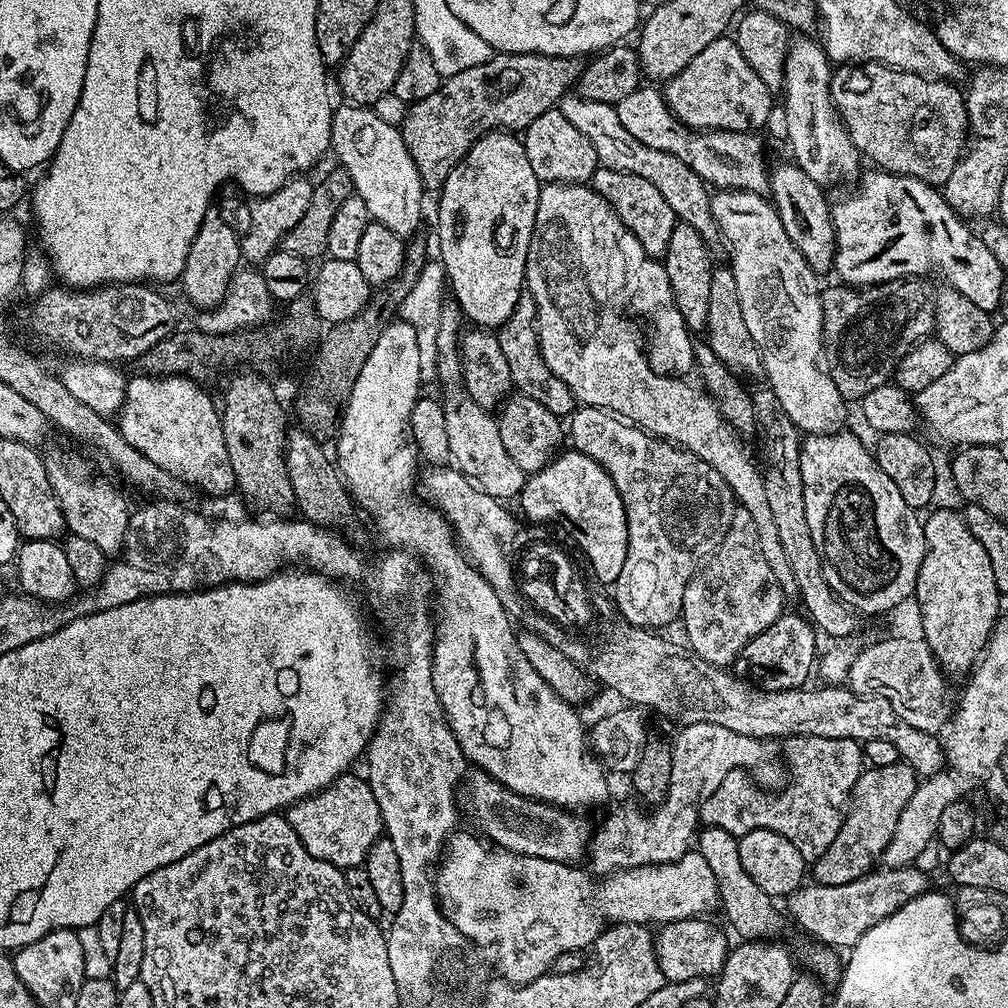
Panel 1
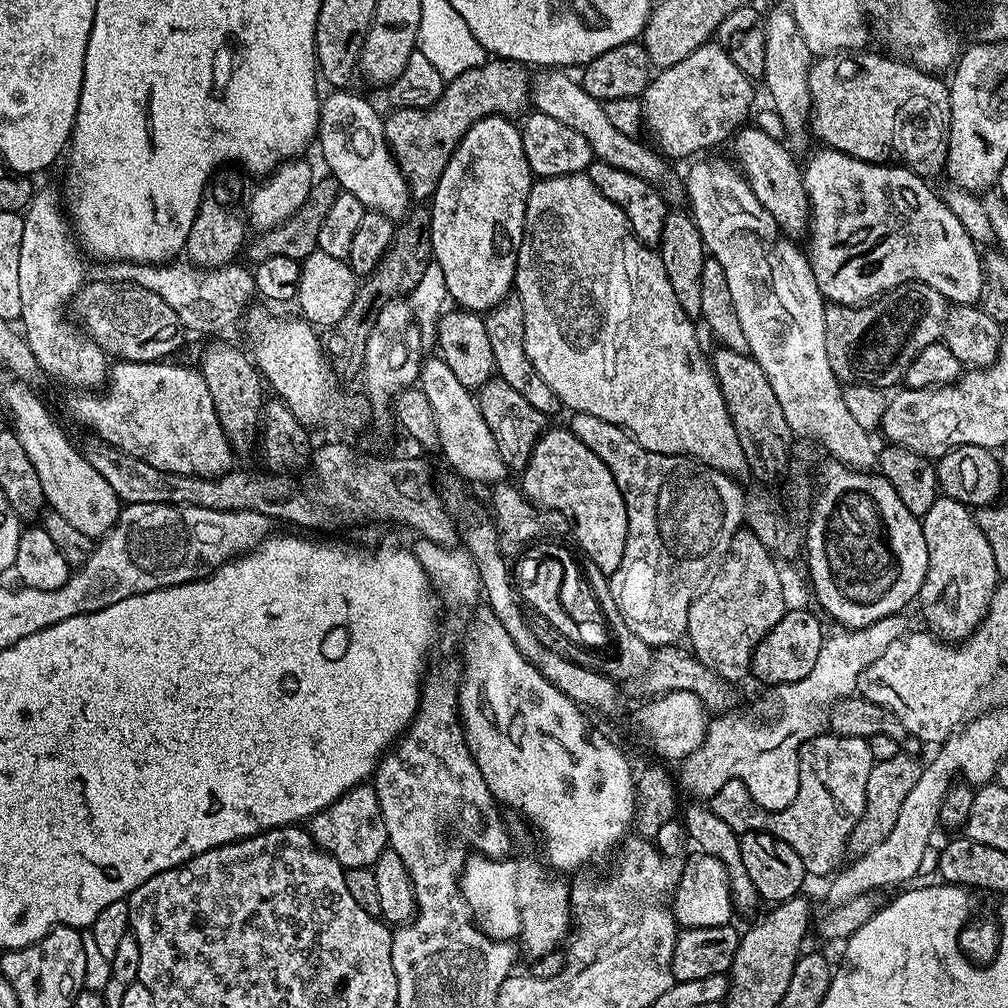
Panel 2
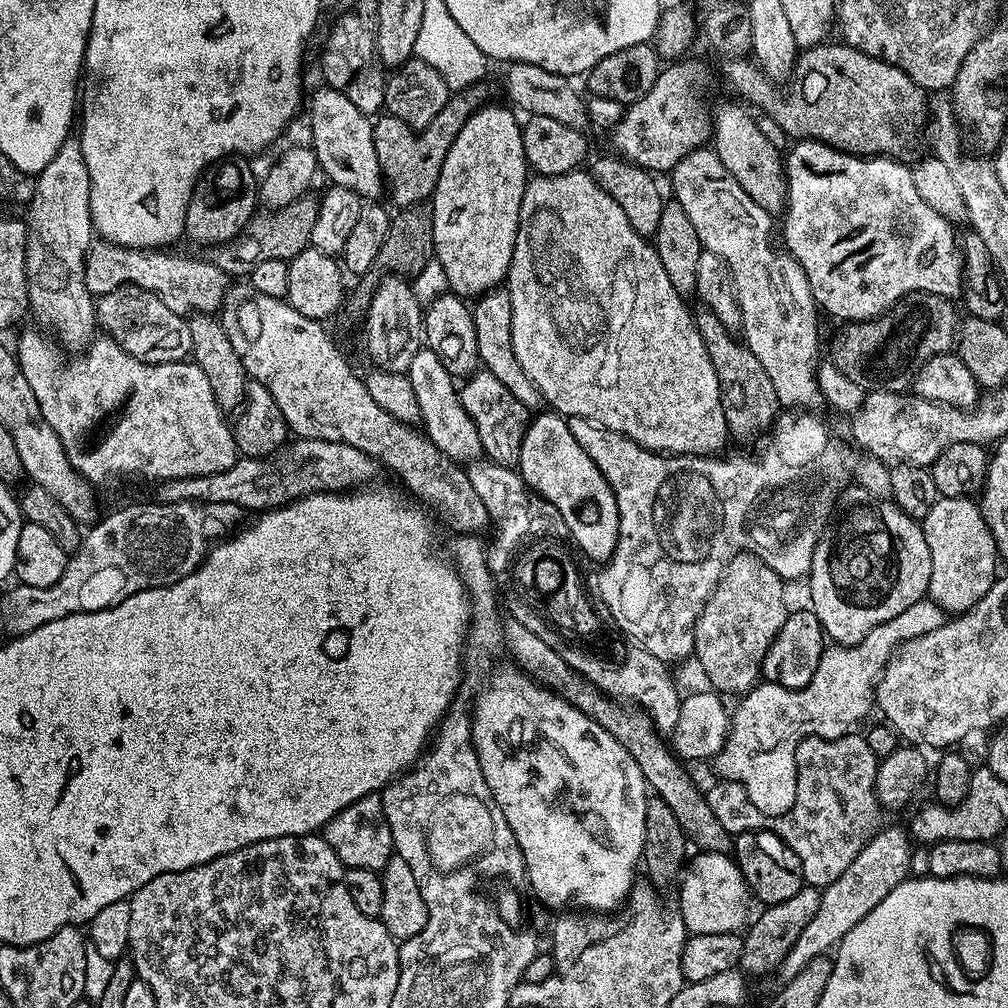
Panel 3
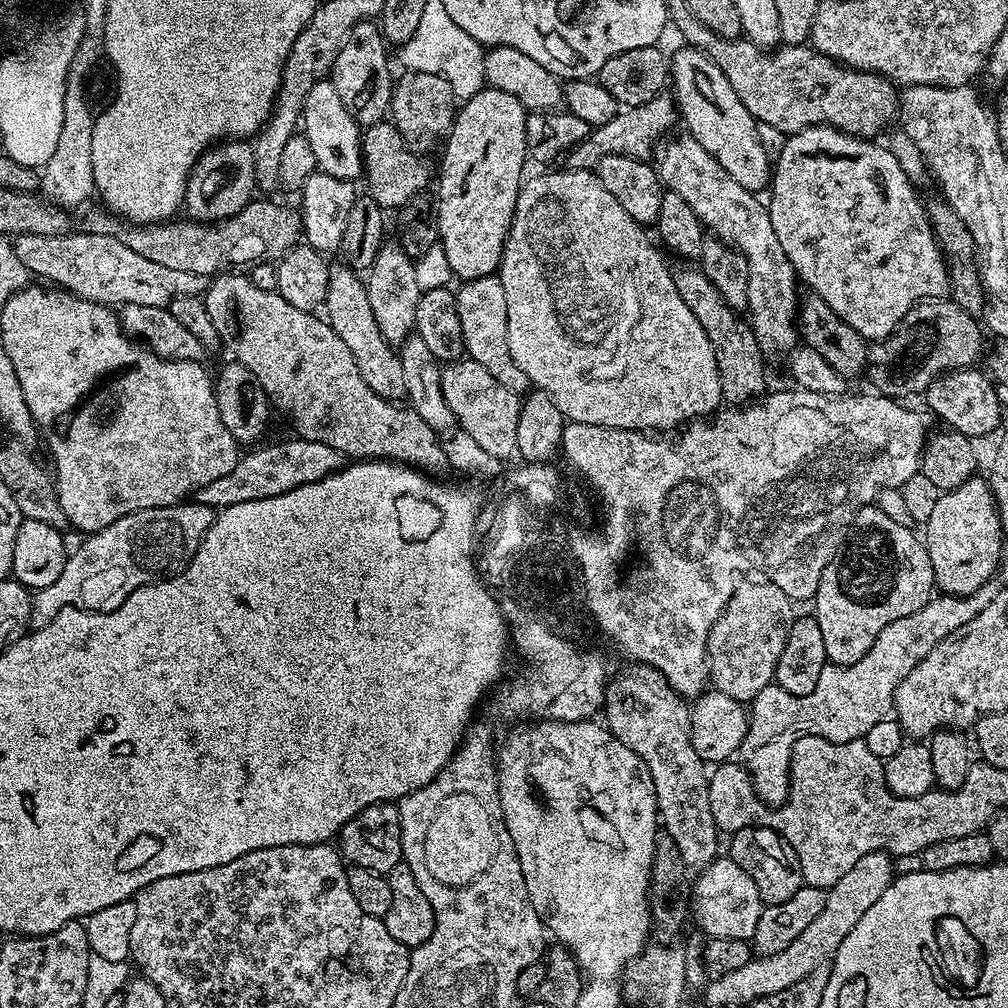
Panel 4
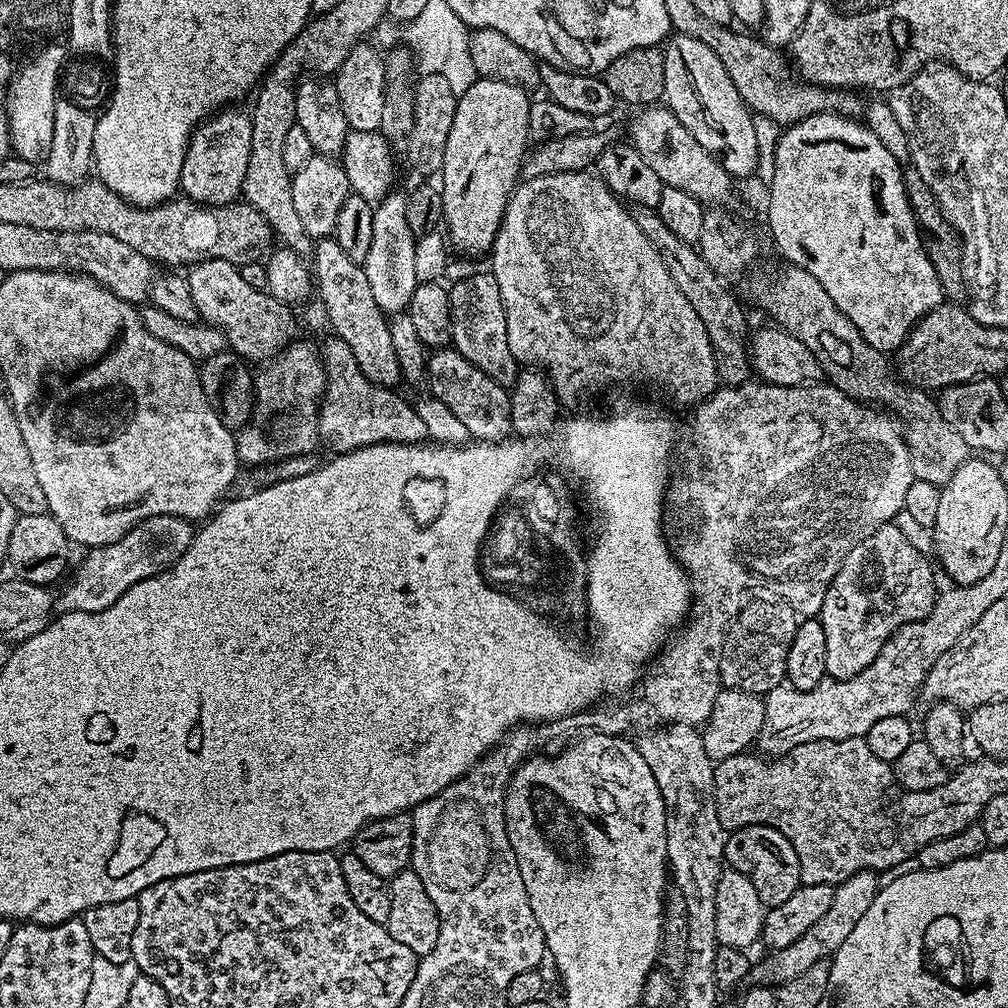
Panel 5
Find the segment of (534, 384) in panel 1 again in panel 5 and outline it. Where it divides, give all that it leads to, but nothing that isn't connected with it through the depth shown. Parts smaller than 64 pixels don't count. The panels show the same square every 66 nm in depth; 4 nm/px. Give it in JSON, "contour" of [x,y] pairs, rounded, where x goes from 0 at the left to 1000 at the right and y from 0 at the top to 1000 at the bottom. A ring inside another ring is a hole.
{"contour":[[[487,269],[472,270],[469,274],[460,274],[452,283],[444,286],[444,299],[446,300],[446,319],[448,320],[447,344],[452,346],[462,359],[474,363],[478,371],[490,375],[490,379],[507,383],[514,376],[514,359],[510,351],[506,351],[506,339],[502,335],[502,308],[498,300],[498,292],[494,288],[494,280],[488,275]]]}

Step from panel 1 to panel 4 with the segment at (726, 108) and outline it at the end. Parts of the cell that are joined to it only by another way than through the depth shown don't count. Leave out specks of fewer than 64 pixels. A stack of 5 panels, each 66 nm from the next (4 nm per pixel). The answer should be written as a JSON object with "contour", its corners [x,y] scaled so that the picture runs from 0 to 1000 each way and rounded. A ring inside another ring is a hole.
{"contour":[[[663,93],[650,95],[645,101],[628,107],[616,106],[609,113],[609,117],[605,117],[605,121],[601,121],[601,125],[586,128],[583,136],[575,143],[570,143],[562,152],[563,166],[590,168],[593,160],[601,153],[621,153],[625,157],[646,160],[656,142],[655,134],[665,130],[670,123],[673,123],[673,108],[670,98]]]}

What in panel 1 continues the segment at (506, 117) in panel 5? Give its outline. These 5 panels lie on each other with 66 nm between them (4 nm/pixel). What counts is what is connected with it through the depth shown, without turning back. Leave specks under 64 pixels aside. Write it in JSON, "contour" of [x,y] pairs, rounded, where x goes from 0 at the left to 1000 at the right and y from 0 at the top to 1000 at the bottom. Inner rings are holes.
{"contour":[[[493,129],[491,131],[483,131],[480,135],[475,135],[472,138],[470,145],[466,145],[466,149],[454,161],[454,165],[450,165],[450,169],[446,169],[439,187],[436,188],[437,207],[433,210],[433,230],[437,233],[435,257],[440,263],[443,285],[446,287],[447,293],[448,290],[452,293],[449,294],[451,302],[456,305],[456,309],[460,311],[461,314],[471,324],[481,327],[496,326],[504,318],[506,312],[510,312],[510,304],[514,304],[514,296],[522,288],[520,281],[522,252],[526,248],[526,236],[530,228],[530,216],[534,212],[534,196],[536,195],[537,186],[537,179],[532,176],[530,168],[526,165],[526,157],[522,157],[519,138],[507,130]]]}

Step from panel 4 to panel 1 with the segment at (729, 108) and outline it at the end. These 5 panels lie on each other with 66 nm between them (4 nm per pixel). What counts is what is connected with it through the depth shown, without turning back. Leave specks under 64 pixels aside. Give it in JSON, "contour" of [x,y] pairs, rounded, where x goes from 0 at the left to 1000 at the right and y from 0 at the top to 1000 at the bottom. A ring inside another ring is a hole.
{"contour":[[[789,161],[774,163],[765,168],[762,176],[764,201],[776,220],[776,228],[788,240],[788,244],[800,256],[800,260],[812,272],[824,271],[829,256],[829,229],[825,223],[823,198],[817,195],[818,188],[804,173],[800,173]]]}

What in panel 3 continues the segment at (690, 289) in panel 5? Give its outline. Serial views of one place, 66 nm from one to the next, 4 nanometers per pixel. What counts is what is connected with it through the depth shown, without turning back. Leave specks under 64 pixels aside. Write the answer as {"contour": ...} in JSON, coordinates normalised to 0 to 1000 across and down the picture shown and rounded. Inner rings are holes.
{"contour":[[[702,305],[689,307],[690,322],[700,339],[700,351],[704,351],[704,359],[708,359],[708,367],[712,371],[712,383],[716,403],[720,411],[723,430],[736,437],[742,437],[749,429],[761,430],[769,421],[776,402],[768,391],[768,379],[764,379],[764,371],[760,371],[756,359],[748,355],[737,336],[731,335],[712,317]]]}

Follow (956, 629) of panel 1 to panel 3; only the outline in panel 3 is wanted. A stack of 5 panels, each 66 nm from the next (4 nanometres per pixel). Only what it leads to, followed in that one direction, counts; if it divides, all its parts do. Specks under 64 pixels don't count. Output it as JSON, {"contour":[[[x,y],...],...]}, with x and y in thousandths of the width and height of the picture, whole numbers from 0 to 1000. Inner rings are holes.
{"contour":[[[933,492],[929,501],[923,506],[923,510],[919,510],[915,523],[919,542],[923,542],[923,581],[920,594],[926,595],[938,609],[961,607],[980,588],[990,570],[988,564],[990,549],[986,530],[982,528],[982,522],[976,517],[971,499],[958,492]]]}

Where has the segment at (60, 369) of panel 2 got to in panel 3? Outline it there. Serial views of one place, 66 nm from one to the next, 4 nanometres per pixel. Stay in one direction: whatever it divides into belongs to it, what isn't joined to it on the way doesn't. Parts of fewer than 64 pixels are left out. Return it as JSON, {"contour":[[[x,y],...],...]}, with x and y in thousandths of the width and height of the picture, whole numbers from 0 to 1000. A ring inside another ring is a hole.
{"contour":[[[78,138],[62,141],[54,161],[38,172],[35,181],[34,196],[26,203],[26,302],[29,307],[32,305],[40,320],[49,321],[56,328],[55,336],[73,351],[88,340],[97,325],[93,295],[83,279],[83,258],[93,241],[93,227],[89,212],[89,169],[85,169]]]}

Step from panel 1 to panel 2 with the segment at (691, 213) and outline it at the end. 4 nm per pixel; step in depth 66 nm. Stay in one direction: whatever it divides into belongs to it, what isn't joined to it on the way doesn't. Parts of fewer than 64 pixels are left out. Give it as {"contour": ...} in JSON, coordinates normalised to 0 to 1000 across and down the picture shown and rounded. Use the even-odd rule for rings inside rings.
{"contour":[[[536,69],[531,72],[530,82],[526,87],[526,103],[529,108],[538,113],[546,113],[546,117],[565,125],[565,129],[573,129],[581,141],[585,141],[590,158],[599,159],[605,165],[613,165],[613,169],[621,169],[630,175],[636,175],[642,183],[658,184],[663,175],[664,160],[650,146],[638,143],[638,138],[617,133],[601,117],[598,102],[585,93],[581,93],[578,82],[574,78],[566,79],[560,69]]]}

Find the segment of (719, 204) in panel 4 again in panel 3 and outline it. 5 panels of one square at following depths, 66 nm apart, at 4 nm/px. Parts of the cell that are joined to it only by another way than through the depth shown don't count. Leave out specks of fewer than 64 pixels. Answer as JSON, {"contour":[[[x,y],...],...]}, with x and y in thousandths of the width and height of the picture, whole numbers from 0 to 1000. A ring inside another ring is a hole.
{"contour":[[[705,146],[690,147],[681,153],[665,172],[667,178],[666,193],[681,208],[688,228],[692,228],[692,236],[697,249],[712,252],[724,264],[724,270],[730,284],[732,304],[736,308],[736,336],[742,346],[756,359],[760,371],[764,371],[764,379],[768,379],[768,391],[775,402],[781,406],[793,403],[798,407],[813,406],[815,401],[813,384],[810,378],[810,366],[813,353],[813,317],[810,314],[812,303],[804,288],[804,280],[796,264],[788,254],[777,245],[766,239],[767,211],[756,208],[732,181],[716,165],[712,153]]]}

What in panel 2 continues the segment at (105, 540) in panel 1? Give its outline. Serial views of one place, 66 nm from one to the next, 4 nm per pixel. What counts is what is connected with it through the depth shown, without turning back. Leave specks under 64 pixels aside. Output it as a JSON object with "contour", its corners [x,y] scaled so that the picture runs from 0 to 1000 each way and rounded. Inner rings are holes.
{"contour":[[[15,375],[9,376],[4,385],[4,401],[12,412],[10,425],[16,430],[18,438],[22,438],[22,446],[26,446],[26,454],[34,461],[38,469],[38,478],[42,478],[44,499],[51,507],[62,510],[81,530],[98,534],[106,530],[119,513],[121,497],[113,486],[109,486],[109,478],[89,462],[86,451],[71,441],[71,437],[60,426],[58,418],[40,398],[39,393],[30,385],[29,380]]]}

